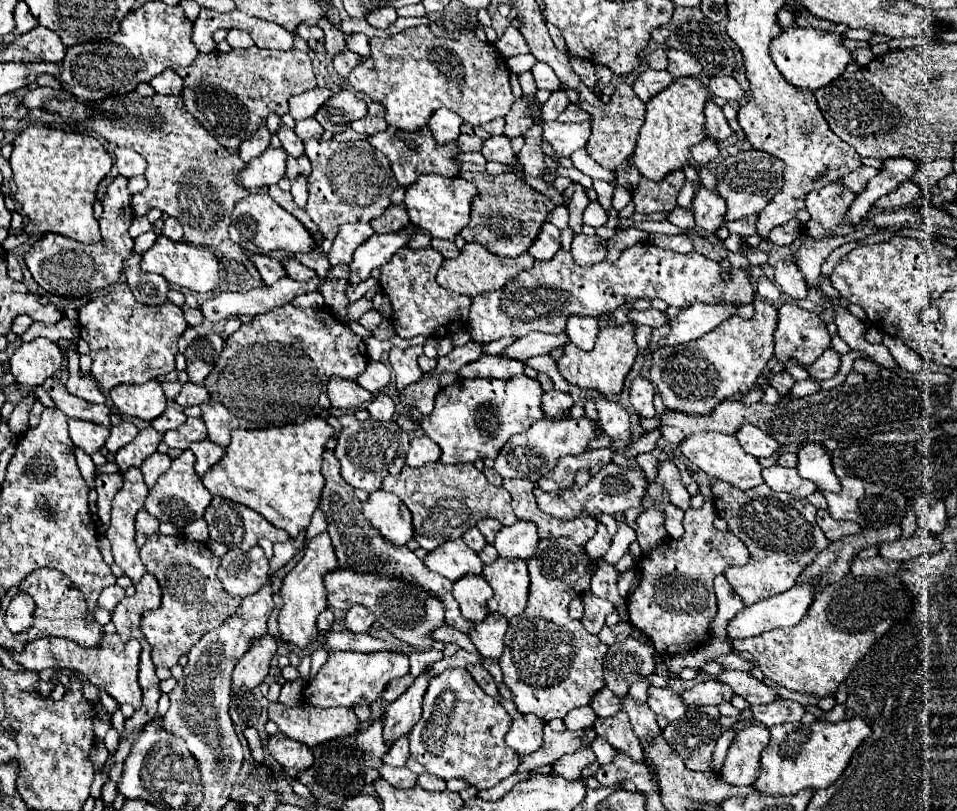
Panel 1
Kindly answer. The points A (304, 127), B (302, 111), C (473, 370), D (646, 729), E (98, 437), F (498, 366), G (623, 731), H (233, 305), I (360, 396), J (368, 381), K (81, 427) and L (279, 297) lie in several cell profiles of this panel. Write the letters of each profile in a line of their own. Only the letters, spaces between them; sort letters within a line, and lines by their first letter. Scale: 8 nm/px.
A
B
C F
D
E K
G
H L
I
J

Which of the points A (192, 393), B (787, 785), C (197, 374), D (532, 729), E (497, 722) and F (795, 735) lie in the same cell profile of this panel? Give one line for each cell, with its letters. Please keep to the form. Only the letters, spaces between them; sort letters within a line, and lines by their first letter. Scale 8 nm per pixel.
A
B F
C
D
E

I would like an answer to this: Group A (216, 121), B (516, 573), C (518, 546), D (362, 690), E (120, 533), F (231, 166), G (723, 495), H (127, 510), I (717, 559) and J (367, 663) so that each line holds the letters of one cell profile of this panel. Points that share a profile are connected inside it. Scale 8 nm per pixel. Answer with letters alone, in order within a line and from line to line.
A
B
C
D J
E H
F
G
I

